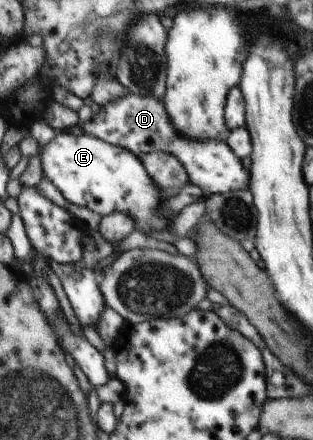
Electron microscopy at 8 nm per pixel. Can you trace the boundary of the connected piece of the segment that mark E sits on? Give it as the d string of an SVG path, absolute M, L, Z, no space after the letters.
M58 133L44 147L41 157L46 177L69 202L77 206L89 208L102 217L109 216L114 212L127 212L135 219L137 229L147 235L153 231L168 229L168 223L173 220L166 220L157 215L157 208L160 203L167 199L160 197L160 188L154 183L154 180L151 180L145 165L126 148L115 146L92 134L72 135Z

